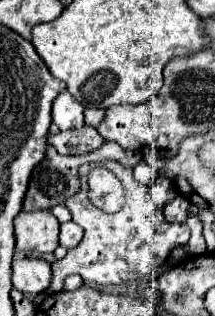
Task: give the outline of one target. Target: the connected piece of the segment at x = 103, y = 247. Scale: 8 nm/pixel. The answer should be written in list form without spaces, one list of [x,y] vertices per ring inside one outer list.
[[[102,160],[100,164],[112,170],[128,188],[128,202],[116,214],[102,212],[86,198],[86,178],[80,180],[80,190],[74,196],[70,196],[70,200],[66,200],[64,204],[68,206],[72,220],[84,228],[84,238],[76,248],[68,250],[68,254],[62,260],[52,264],[52,282],[46,294],[60,292],[66,276],[70,274],[80,274],[86,284],[90,282],[94,286],[120,286],[132,280],[142,282],[146,276],[154,274],[154,266],[166,260],[174,248],[186,248],[186,242],[190,238],[186,222],[166,222],[163,209],[148,202],[148,187],[138,184],[130,166],[124,166],[114,160]]]

